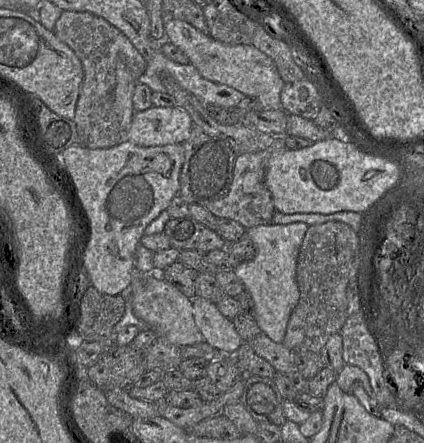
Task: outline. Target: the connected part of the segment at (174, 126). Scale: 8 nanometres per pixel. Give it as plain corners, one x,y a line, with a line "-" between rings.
152,106
134,112
124,140
143,147
183,144
190,137
192,127
192,119
184,108

